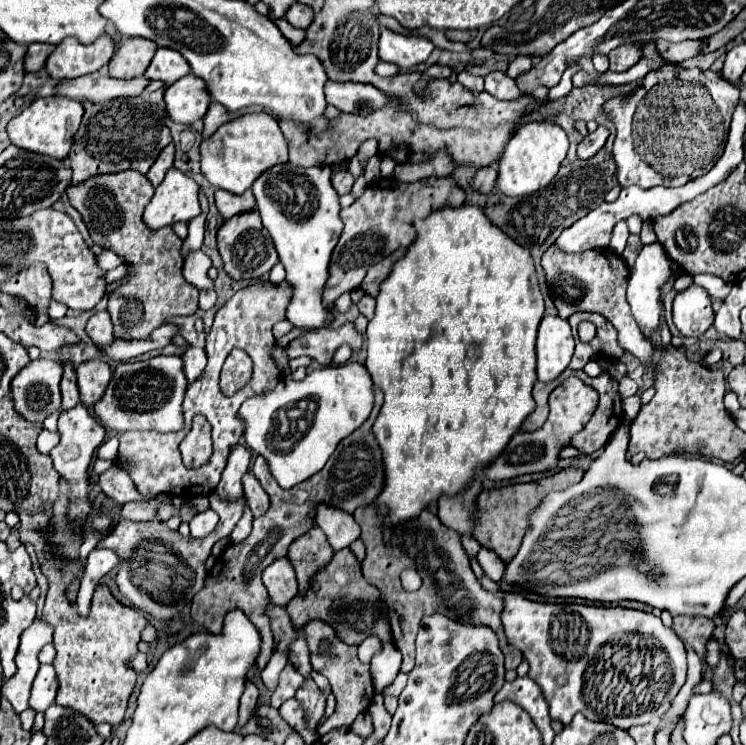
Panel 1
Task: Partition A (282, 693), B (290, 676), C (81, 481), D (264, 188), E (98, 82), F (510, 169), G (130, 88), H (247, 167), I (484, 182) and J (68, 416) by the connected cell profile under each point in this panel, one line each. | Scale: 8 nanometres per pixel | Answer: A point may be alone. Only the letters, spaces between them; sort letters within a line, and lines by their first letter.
A B
C J
D
E G
F
H
I

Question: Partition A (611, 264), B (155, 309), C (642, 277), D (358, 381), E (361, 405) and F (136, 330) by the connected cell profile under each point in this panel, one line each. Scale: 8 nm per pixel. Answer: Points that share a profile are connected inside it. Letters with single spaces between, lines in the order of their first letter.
A
B F
C
D E

